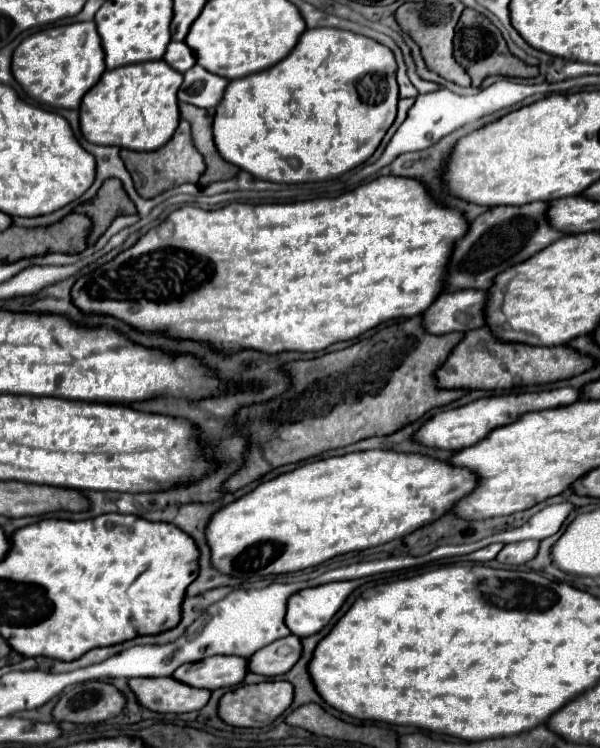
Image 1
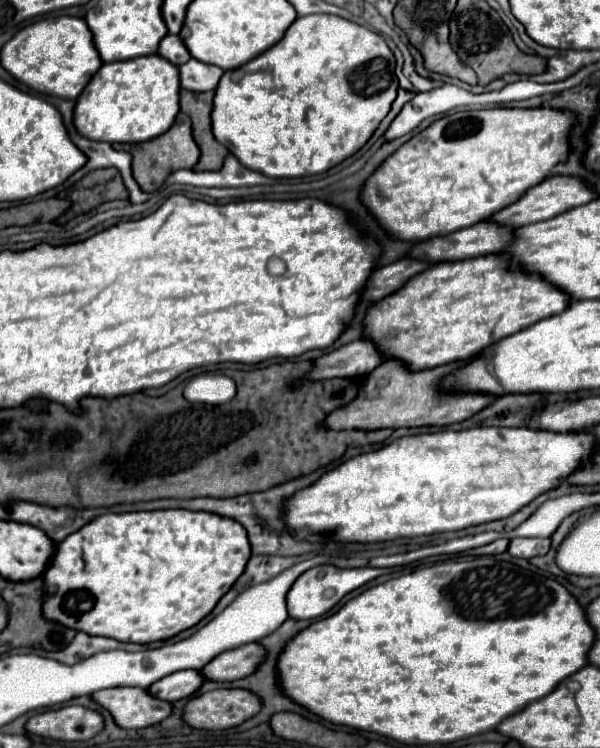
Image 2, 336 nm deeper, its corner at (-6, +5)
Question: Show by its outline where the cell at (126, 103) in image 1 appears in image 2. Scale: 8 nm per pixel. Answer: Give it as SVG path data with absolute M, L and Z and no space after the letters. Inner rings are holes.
M160 55L104 63L76 101L74 125L80 135L108 143L142 143L166 133L178 111L178 67Z

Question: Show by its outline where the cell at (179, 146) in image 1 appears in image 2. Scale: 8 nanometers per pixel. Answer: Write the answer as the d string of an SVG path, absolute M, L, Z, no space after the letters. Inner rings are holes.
M180 113L176 117L176 123L172 125L172 129L168 129L164 135L160 135L148 143L140 143L140 145L118 145L118 149L124 149L134 157L132 159L134 179L146 193L156 191L170 173L174 173L178 169L192 169L200 159L200 149L192 137L192 123L186 113Z

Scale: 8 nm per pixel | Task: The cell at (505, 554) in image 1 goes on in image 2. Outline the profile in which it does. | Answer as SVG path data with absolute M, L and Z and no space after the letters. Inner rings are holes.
M512 539L508 553L514 557L522 557L522 559L530 559L536 555L544 555L550 549L550 539Z

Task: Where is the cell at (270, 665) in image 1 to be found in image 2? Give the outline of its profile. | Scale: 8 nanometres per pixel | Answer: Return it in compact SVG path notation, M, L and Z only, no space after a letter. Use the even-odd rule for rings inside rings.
M252 643L240 649L232 649L232 653L220 653L220 657L210 661L202 673L212 681L236 681L252 675L264 659L266 649L260 643Z

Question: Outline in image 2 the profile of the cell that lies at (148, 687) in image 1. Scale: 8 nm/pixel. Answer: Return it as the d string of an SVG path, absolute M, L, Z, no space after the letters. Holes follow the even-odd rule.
M112 687L92 695L104 709L108 709L114 721L124 729L142 729L160 723L172 713L172 703L152 697L140 687Z

